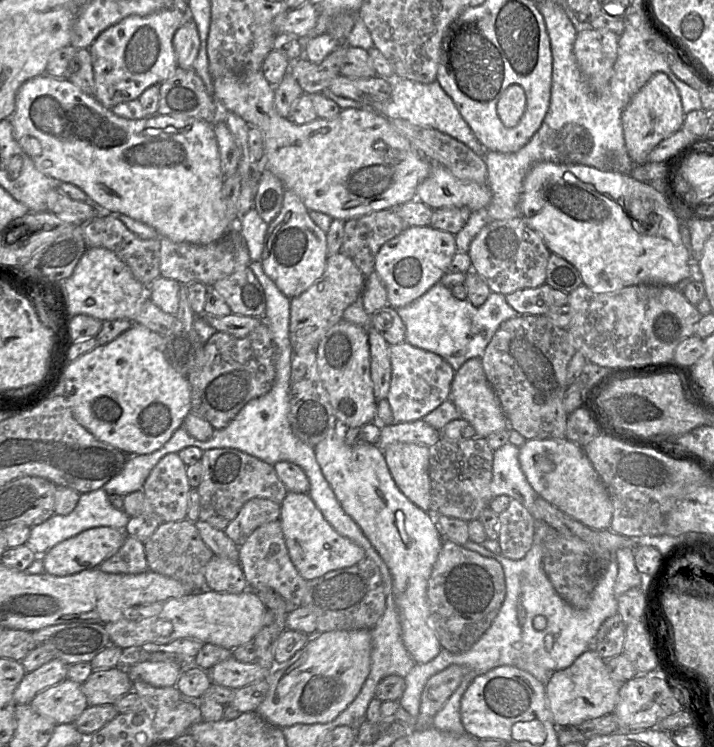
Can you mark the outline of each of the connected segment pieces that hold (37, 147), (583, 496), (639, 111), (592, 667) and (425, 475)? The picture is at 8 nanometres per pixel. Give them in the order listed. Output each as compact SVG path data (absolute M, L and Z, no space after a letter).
M46 73L30 78L22 84L16 96L15 111L9 119L13 126L15 139L31 157L36 167L57 182L68 182L78 186L87 194L88 201L95 204L99 210L112 214L124 214L153 228L161 238L168 238L176 243L187 242L207 245L223 238L236 224L236 222L230 220L222 196L225 177L221 169L220 154L213 125L203 120L175 118L158 113L137 120L119 117L111 109L102 105L93 95L83 92L69 79L55 78Z
M531 439L519 448L520 467L538 496L594 530L610 529L610 495L583 448L565 439Z
M662 72L652 75L648 82L631 98L621 115L624 142L634 165L648 162L650 152L665 138L681 130L684 113L677 88Z
M587 649L569 667L555 671L545 684L548 708L557 727L577 726L582 722L613 713L623 683L614 681L606 661Z
M395 443L387 446L383 455L398 489L421 510L429 511L429 447Z

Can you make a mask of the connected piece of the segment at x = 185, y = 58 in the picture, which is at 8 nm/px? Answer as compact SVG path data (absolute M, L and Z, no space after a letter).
M188 18L175 32L173 47L177 66L192 69L200 48L198 29L192 18Z

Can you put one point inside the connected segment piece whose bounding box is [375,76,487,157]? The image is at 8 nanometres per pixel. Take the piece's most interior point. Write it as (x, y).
(427, 105)

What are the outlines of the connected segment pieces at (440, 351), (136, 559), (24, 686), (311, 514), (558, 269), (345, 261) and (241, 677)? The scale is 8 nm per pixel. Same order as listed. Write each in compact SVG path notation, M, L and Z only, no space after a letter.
M440 281L409 305L396 310L406 327L405 340L415 347L438 354L455 371L466 361L481 358L500 324L520 315L508 304L504 294L491 292L485 303L476 307L468 299L455 298L452 290Z
M127 536L121 548L98 567L105 573L140 574L148 570L144 543Z
M54 658L32 672L27 672L14 691L16 705L29 704L41 691L67 679L68 665Z
M288 491L281 504L279 520L289 557L299 574L307 581L333 570L354 566L365 558L361 547L330 526L307 493Z
M551 253L546 267L546 284L567 294L582 285L579 271L561 256Z
M342 251L328 256L323 275L302 294L290 299L289 337L293 352L305 345L318 346L327 331L343 319L345 309L361 297L365 279Z
M230 657L208 670L212 683L233 690L265 679L267 672L257 662L242 663Z

